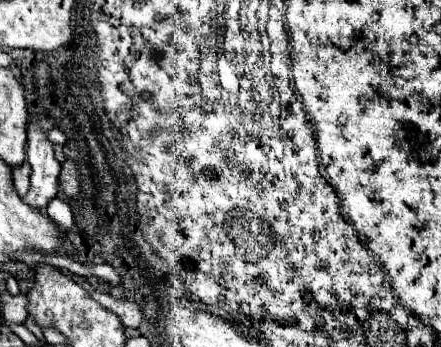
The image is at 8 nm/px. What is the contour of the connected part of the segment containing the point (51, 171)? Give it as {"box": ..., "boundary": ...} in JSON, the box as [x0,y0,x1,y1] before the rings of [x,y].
{"box":[22,116,60,208],"boundary":[[[36,116],[28,126],[28,162],[32,166],[30,190],[22,200],[32,208],[46,208],[52,198],[58,196],[60,164],[52,154],[52,144],[46,140],[46,130],[52,124],[46,116]]]}

